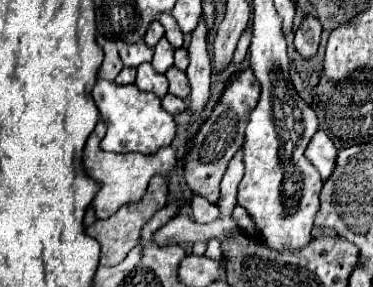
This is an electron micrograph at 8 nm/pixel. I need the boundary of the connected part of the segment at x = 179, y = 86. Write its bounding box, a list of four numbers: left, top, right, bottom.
[166,66,190,98]

